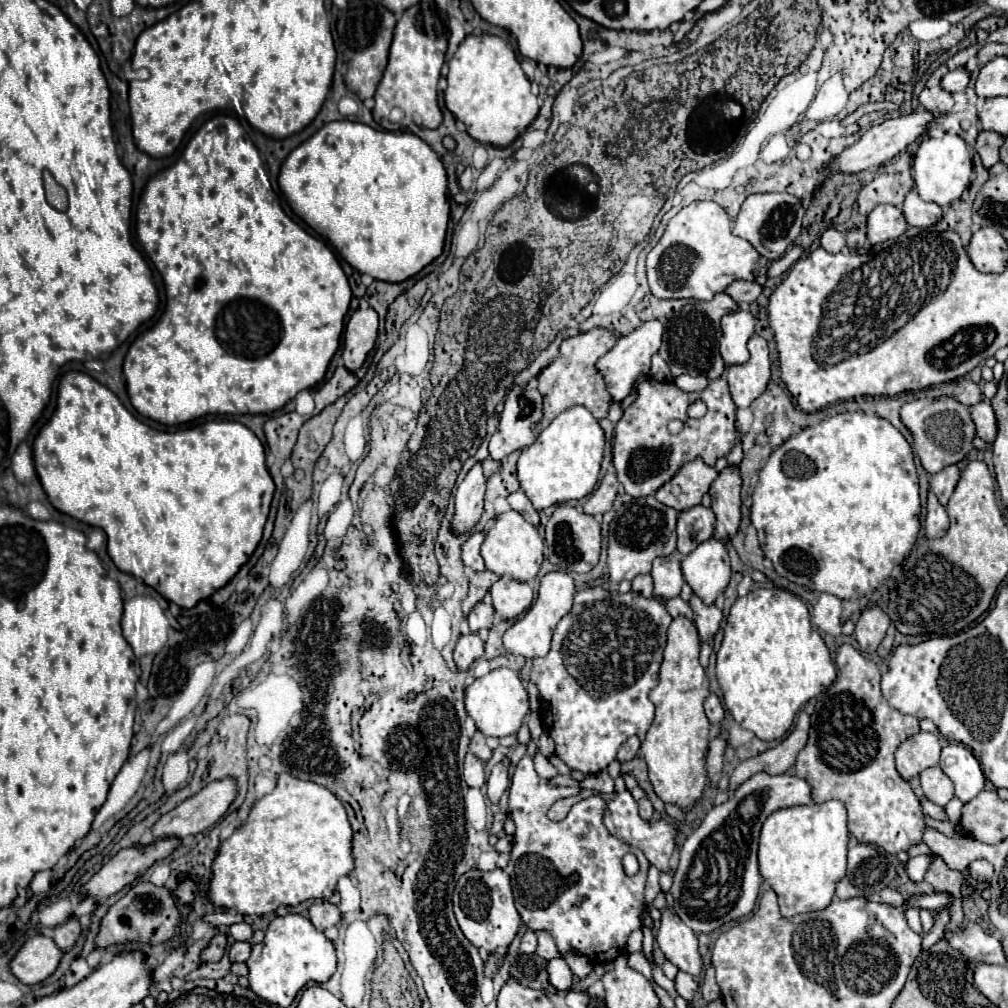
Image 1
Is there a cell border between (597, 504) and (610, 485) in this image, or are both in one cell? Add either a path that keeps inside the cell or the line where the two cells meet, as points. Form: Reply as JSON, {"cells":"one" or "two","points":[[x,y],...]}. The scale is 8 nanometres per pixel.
{"cells":"one","points":[[608,497]]}

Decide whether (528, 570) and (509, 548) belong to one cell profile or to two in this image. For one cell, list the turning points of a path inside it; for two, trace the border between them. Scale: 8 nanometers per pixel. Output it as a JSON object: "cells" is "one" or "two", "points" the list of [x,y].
{"cells":"one","points":[[523,557]]}

